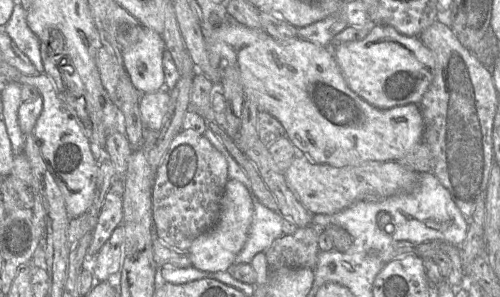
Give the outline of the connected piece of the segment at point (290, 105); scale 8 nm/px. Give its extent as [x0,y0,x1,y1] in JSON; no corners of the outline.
[205,18,423,167]

